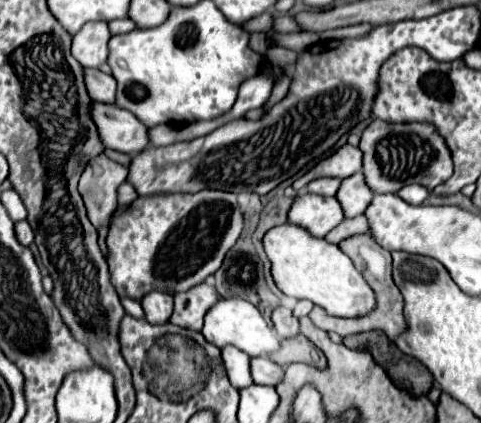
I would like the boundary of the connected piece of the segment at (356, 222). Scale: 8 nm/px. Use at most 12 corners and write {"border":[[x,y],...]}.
{"border":[[366,215],[344,217],[326,235],[330,243],[368,231]]}

